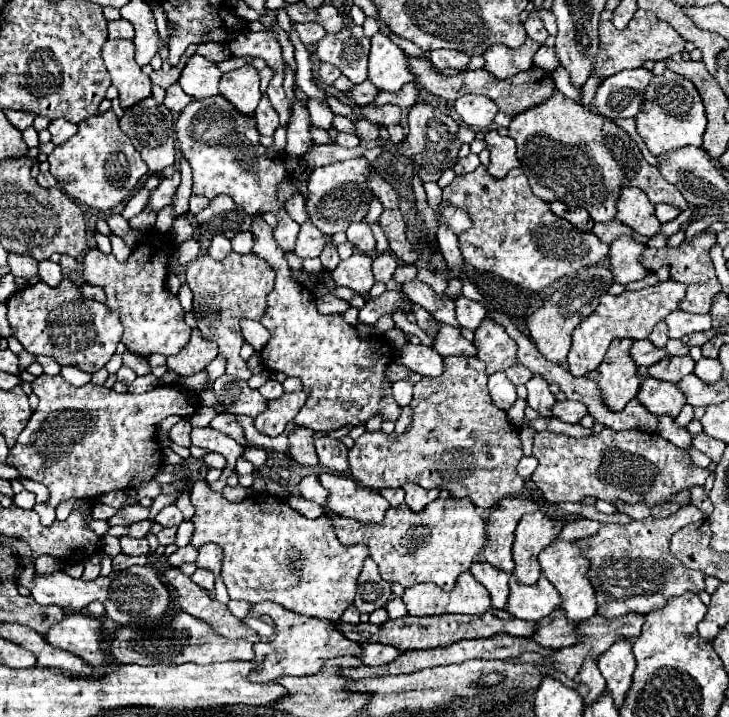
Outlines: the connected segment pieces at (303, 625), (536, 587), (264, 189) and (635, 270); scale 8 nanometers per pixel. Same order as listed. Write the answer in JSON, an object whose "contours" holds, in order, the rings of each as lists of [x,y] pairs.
{"contours":[[[[259,602],[255,606],[251,606],[249,614],[265,614],[273,620],[275,624],[275,634],[273,634],[273,642],[257,642],[253,644],[253,664],[255,664],[255,672],[251,672],[247,678],[251,682],[271,682],[277,680],[279,676],[309,676],[319,672],[319,668],[337,656],[357,656],[361,652],[361,646],[357,642],[347,640],[335,626],[331,620],[315,620],[311,616],[299,616],[297,612],[285,610],[279,604],[271,604],[271,602]]],[[[543,574],[531,586],[519,584],[513,576],[509,586],[511,594],[507,602],[507,612],[511,612],[511,616],[517,616],[521,620],[541,620],[549,616],[555,608],[559,608],[561,596]]],[[[213,96],[207,100],[193,100],[181,112],[175,132],[181,152],[193,172],[193,194],[207,198],[227,194],[247,214],[277,214],[279,224],[273,230],[275,240],[285,252],[291,252],[295,248],[299,224],[287,216],[285,200],[297,192],[291,188],[291,176],[287,176],[283,168],[283,158],[265,158],[265,148],[259,146],[255,116],[239,116],[223,96]]],[[[619,236],[617,240],[613,240],[609,250],[609,270],[615,282],[629,284],[647,276],[647,270],[639,264],[639,258],[637,258],[641,250],[643,250],[643,244],[635,242],[629,236]]]]}

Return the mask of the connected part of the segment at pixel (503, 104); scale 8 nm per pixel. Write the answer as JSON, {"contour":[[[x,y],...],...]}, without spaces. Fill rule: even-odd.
{"contour":[[[409,58],[409,64],[411,64],[411,70],[415,72],[415,82],[419,86],[423,86],[427,92],[431,92],[443,100],[459,100],[465,94],[483,94],[483,96],[491,98],[499,106],[501,112],[505,112],[507,116],[513,116],[513,118],[517,114],[533,108],[533,106],[543,104],[545,100],[549,100],[557,92],[555,82],[553,82],[553,74],[549,70],[543,70],[537,66],[531,66],[529,70],[519,72],[507,80],[497,80],[487,70],[465,70],[465,72],[459,72],[457,76],[443,76],[443,74],[435,72],[431,62],[427,62],[427,60],[421,62],[415,58]]]}

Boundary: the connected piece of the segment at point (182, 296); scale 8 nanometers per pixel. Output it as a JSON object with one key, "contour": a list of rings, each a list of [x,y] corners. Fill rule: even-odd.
{"contour":[[[181,284],[181,290],[179,290],[177,298],[179,298],[179,302],[181,302],[181,306],[183,306],[185,312],[193,310],[193,296],[191,296],[191,290],[187,288],[187,284]]]}

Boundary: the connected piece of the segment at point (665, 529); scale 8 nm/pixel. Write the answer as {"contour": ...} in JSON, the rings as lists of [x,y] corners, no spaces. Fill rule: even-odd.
{"contour":[[[691,504],[683,506],[669,518],[645,518],[629,522],[625,526],[603,524],[597,534],[579,540],[583,554],[591,562],[589,580],[597,592],[597,612],[605,618],[619,618],[625,612],[647,614],[663,608],[663,604],[673,596],[703,590],[705,574],[685,568],[669,552],[671,534],[703,518],[703,512]]]}

